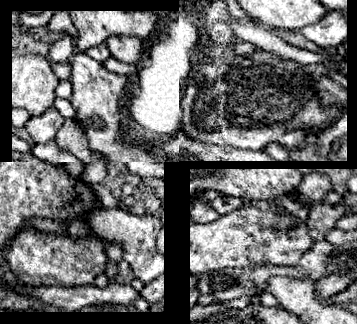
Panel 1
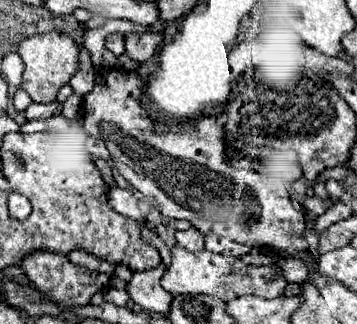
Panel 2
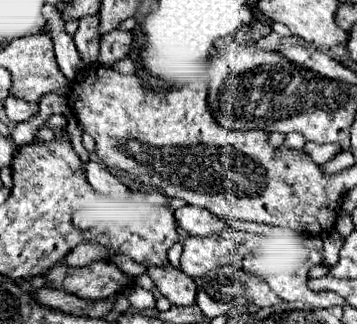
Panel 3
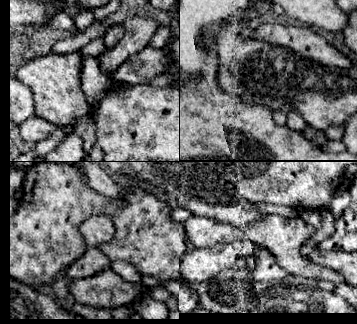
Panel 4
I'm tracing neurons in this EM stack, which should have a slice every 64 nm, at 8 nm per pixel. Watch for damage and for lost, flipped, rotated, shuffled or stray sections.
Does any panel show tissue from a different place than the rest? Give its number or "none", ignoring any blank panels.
none

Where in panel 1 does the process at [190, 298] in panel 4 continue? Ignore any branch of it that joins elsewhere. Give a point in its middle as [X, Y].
[138, 235]

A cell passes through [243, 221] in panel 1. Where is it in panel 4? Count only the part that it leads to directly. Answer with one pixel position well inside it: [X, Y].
[199, 265]

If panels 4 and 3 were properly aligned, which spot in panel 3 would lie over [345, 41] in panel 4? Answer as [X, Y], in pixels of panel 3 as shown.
[348, 56]

